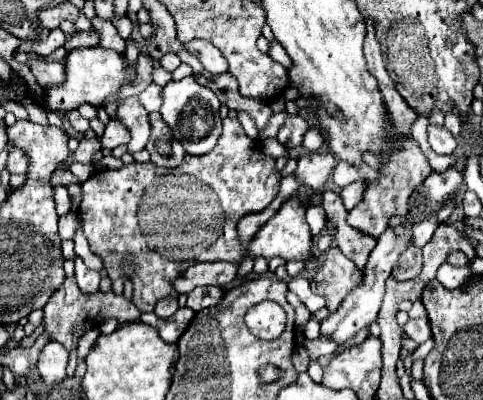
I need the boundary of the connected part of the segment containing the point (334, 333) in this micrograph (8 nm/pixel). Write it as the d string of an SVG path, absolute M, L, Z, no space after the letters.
M412 224L406 226L406 232L404 232L402 236L396 236L394 230L388 228L388 230L378 238L378 244L376 244L376 248L372 250L372 254L370 254L370 258L368 258L368 264L366 264L366 268L364 268L364 272L362 272L362 274L364 274L362 286L356 288L356 290L352 290L352 292L346 296L346 300L340 304L338 312L330 314L328 318L324 318L324 320L320 322L320 336L326 336L326 338L342 344L342 342L346 342L348 338L352 338L360 328L376 322L378 310L380 310L380 302L382 302L382 296L384 296L386 278L390 276L394 264L398 262L398 256L410 246L410 228L412 228Z

